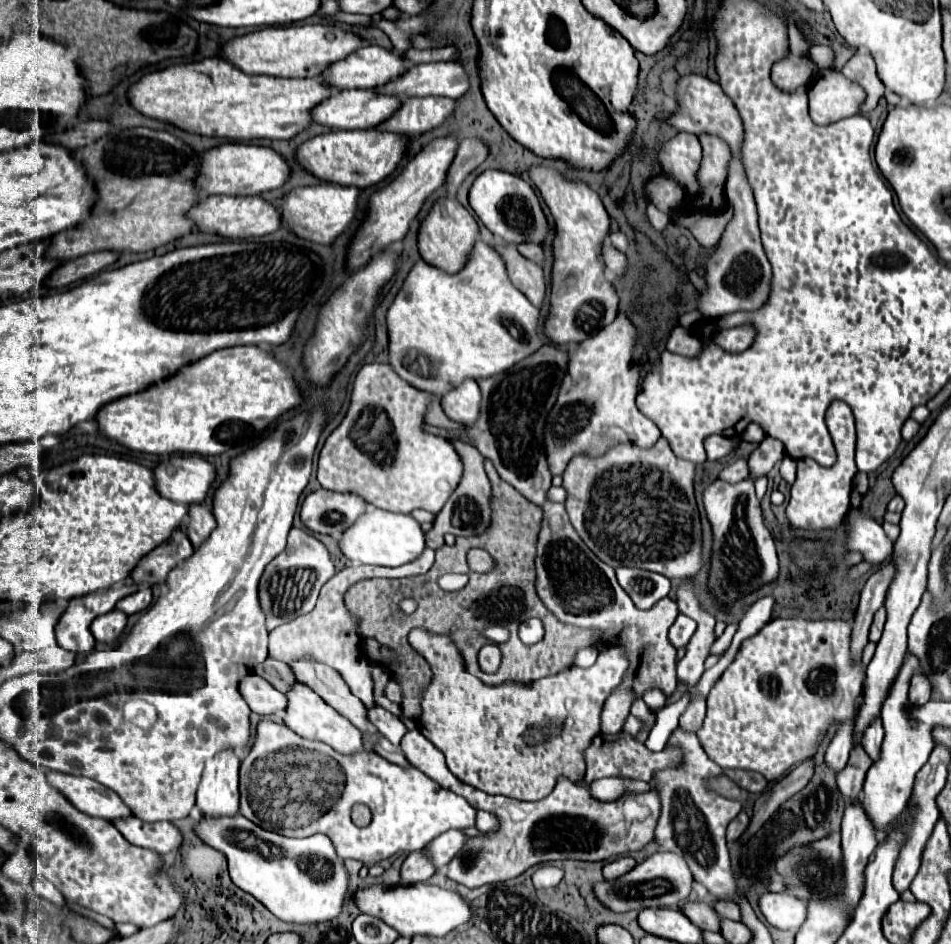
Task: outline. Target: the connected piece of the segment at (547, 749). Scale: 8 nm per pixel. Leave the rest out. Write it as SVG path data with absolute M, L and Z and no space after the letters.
M413 629L409 633L409 643L429 661L433 671L429 685L423 689L423 713L419 715L419 721L415 721L419 723L417 729L445 755L447 767L455 777L489 795L505 795L521 801L545 799L553 791L559 775L565 775L571 781L583 779L583 751L601 731L603 705L607 697L621 685L629 669L625 647L615 645L603 647L599 651L597 663L587 669L569 667L533 683L505 681L501 685L485 685L465 669L461 651L457 651L457 645L451 641L449 635L429 633L427 629Z

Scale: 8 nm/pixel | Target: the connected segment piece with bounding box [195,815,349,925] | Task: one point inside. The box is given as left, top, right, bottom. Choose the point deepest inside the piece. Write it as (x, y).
(302, 881)

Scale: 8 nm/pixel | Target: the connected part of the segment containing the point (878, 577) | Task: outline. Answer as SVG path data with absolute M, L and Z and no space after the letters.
M887 561L871 573L871 577L865 583L865 589L861 591L861 601L859 601L859 609L857 609L855 623L853 623L853 641L851 641L855 657L859 657L863 647L867 645L867 633L869 633L871 619L875 611L885 603L887 589L893 577L895 577L895 565L893 561Z

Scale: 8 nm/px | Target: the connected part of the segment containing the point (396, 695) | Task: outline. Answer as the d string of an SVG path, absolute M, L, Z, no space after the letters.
M389 679L389 683L387 683L387 687L385 687L383 693L385 693L387 699L401 705L401 701L403 701L403 689L397 683L397 679Z

